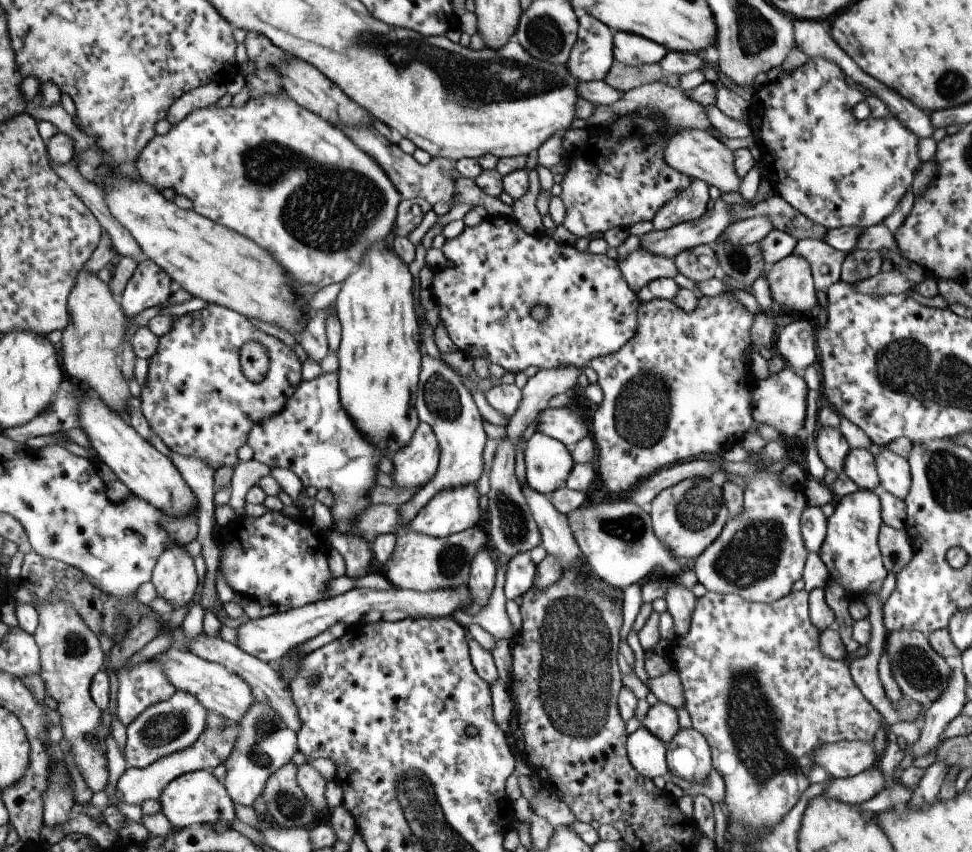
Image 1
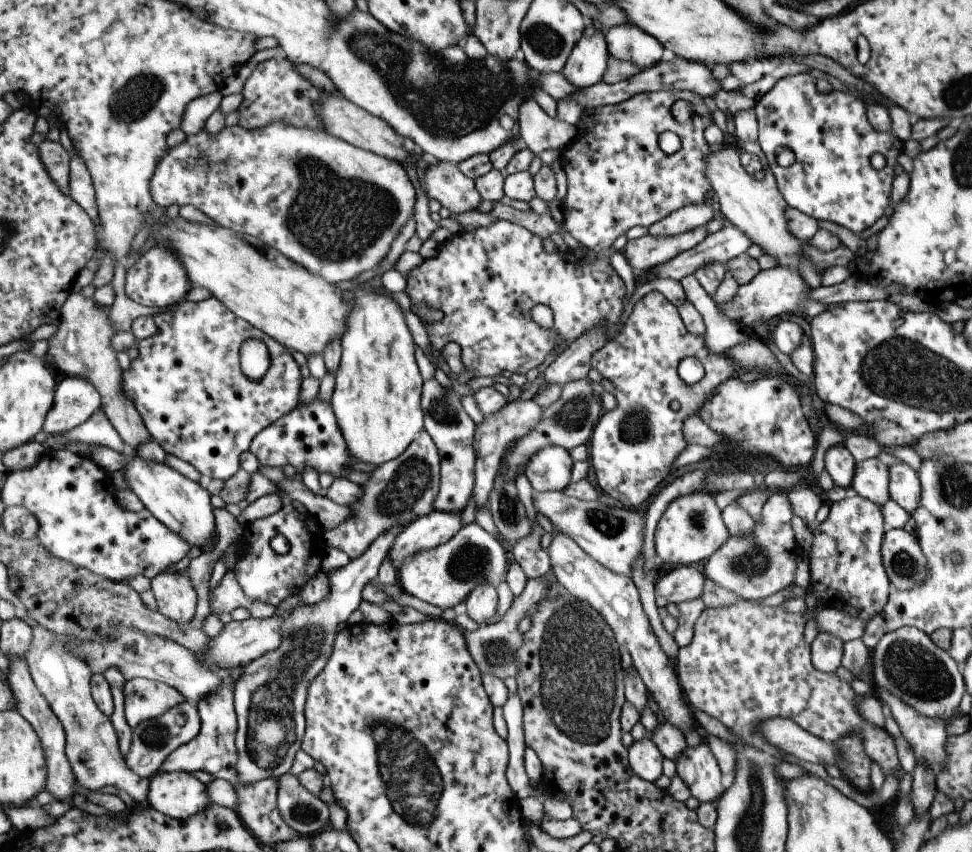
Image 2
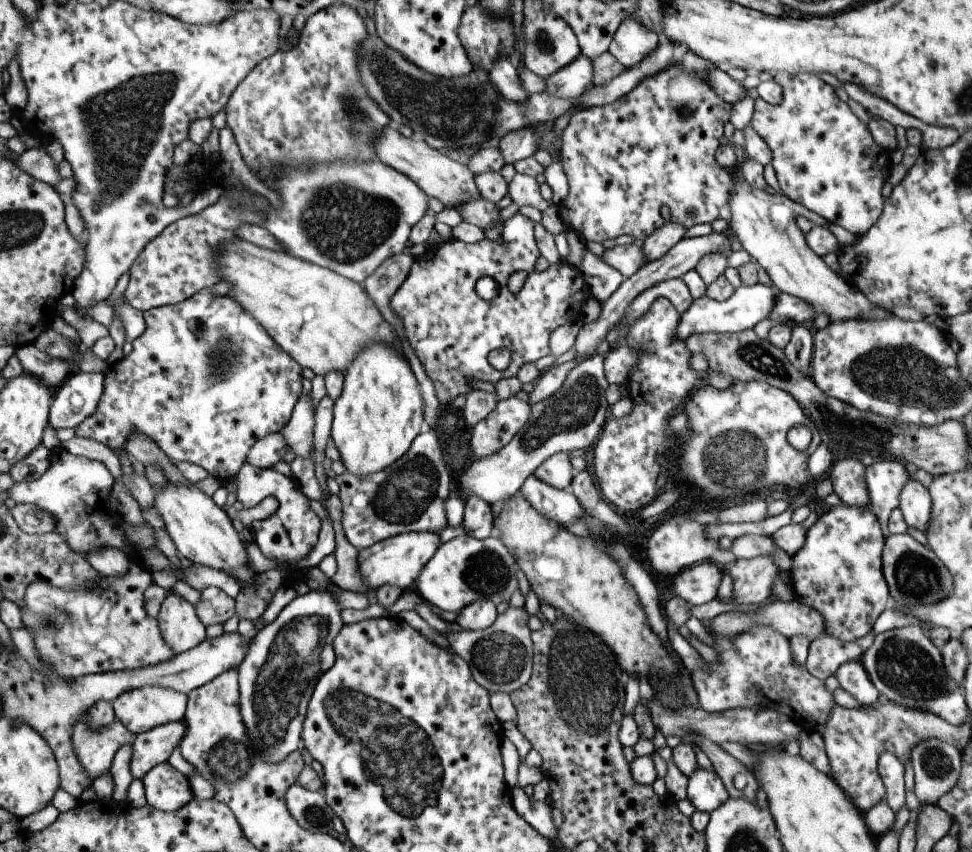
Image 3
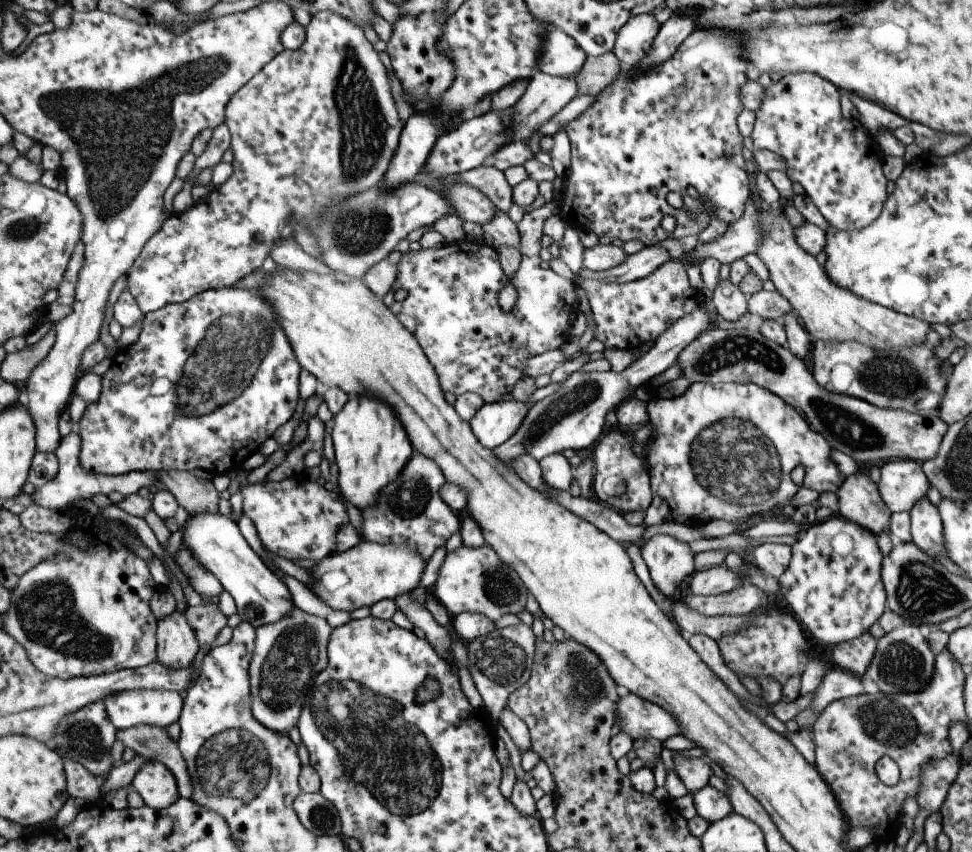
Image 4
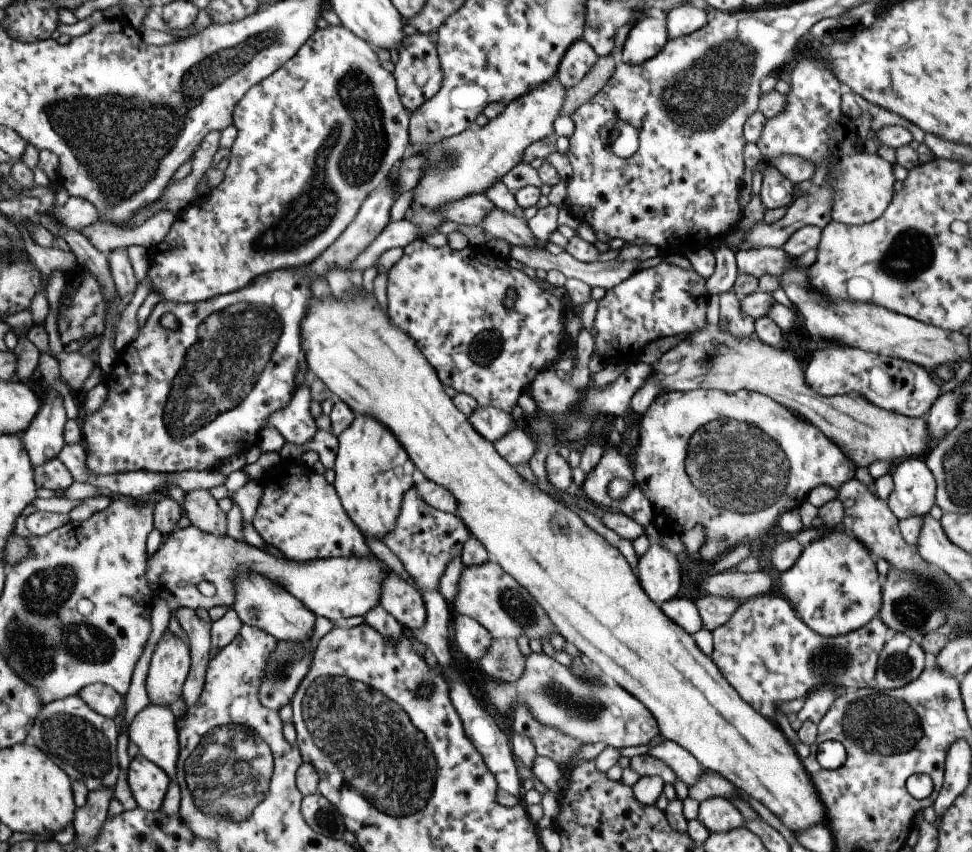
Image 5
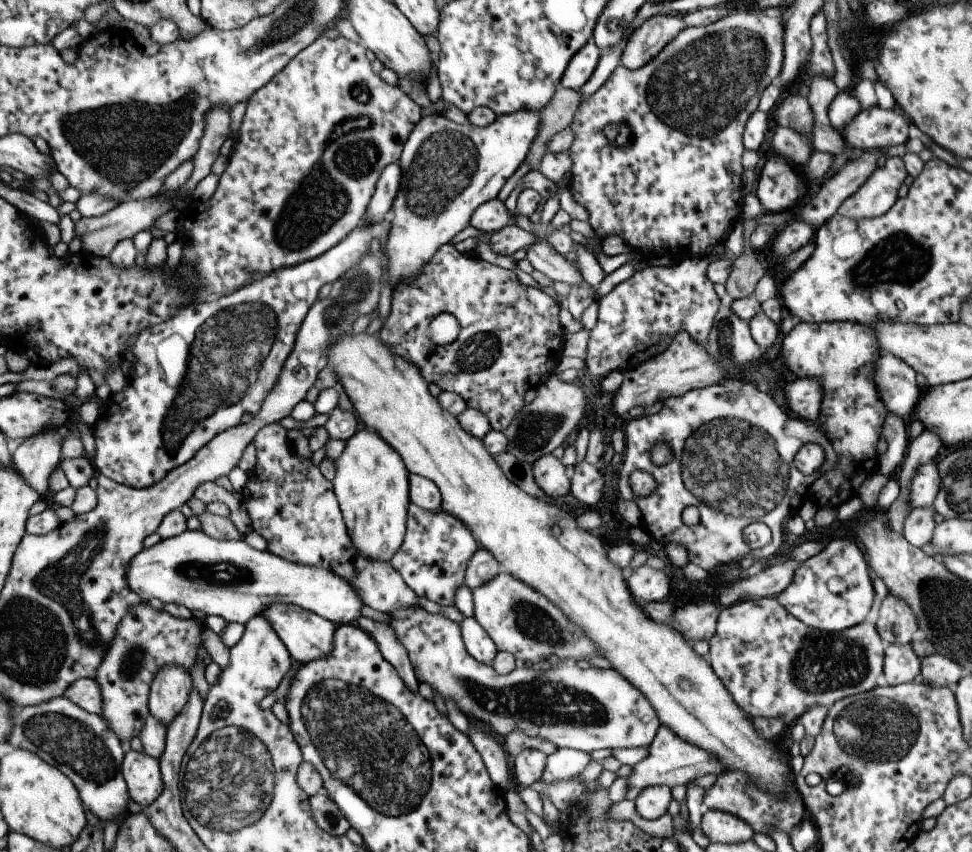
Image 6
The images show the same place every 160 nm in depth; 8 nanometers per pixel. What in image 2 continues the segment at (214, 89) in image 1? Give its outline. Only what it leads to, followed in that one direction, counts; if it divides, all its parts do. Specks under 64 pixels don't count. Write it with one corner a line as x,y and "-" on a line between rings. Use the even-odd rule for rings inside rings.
219,92
199,97
190,104
189,108
185,111
184,122
182,129
188,134
198,135
204,130
207,120
220,110
222,100
224,99

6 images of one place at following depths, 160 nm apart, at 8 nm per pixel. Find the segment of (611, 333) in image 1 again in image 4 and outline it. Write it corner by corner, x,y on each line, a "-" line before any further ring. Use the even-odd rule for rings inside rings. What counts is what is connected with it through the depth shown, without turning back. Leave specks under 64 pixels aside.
552,200
545,203
543,206
537,210
532,210
531,212
525,212
523,218
515,224
517,234
518,234
518,251
520,252
520,262
519,267
515,270
513,276
506,276
505,272
501,269
499,262
497,260
496,250
492,247
486,246
483,242
480,241
471,241
467,239
459,240
458,242
449,242
445,243
444,246
435,249
420,249
419,251
408,251
402,254
401,264
399,264
399,276
397,276
397,282
391,286
389,294
383,299
385,304
389,306
389,310
397,316
397,320
415,335
417,341
421,344
421,347
424,348
425,355
428,356
429,361
436,367
437,375
440,376
441,388
444,392
450,392
455,394
458,398
466,393
474,393
478,396
481,396
483,403
495,403
498,402
499,398
507,393
510,393
513,385
524,376
525,366
527,366
527,360
531,356
538,356
541,353
546,351
551,351
559,349
560,346
566,341
570,340
569,335
569,316
575,314
579,311
579,302
576,299
575,289
576,284
573,284
571,280
567,278
562,278
552,272
549,268
547,270
541,268
539,263
541,262
538,252
541,249
540,241
541,236
543,236
542,226
543,222
547,220
552,215
558,213
558,202
-
511,283
514,287
517,297
514,305
510,310
504,312
501,307
498,305
497,295
500,290
506,285

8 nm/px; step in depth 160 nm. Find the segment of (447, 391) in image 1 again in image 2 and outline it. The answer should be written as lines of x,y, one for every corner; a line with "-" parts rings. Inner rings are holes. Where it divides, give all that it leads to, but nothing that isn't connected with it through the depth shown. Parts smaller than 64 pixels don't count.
435,378
424,381
422,405
425,413
425,428
432,435
440,450
441,458
441,482
440,496
436,498
434,507
437,511
448,513
461,513
465,510
465,504
471,498
474,478
473,469
475,453
472,440
474,437
475,423
465,413
465,408
459,400
459,395
447,392
-
395,526
389,529
358,559
352,559
339,570
327,572
328,590
325,597
316,603
301,603
292,609
282,624
284,637
279,648
244,665
243,674
236,679
234,700
238,714
238,773
243,784
268,778
280,779
292,769
296,754
302,749
307,729
309,687
328,665
340,624
359,609
363,589
368,582
377,580
381,565
403,528

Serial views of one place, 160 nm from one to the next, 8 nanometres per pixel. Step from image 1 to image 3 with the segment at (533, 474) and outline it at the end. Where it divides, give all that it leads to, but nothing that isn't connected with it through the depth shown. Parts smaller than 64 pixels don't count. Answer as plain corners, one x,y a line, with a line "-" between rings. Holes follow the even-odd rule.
560,452
549,455
533,472
534,477
556,489
567,488
573,477
570,458

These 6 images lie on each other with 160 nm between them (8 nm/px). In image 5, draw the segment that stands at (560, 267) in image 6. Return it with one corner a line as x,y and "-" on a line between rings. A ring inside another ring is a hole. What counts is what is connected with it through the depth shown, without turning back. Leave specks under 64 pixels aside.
496,207
489,214
485,214
480,226
483,228
487,238
505,240
505,243
512,246
544,249
544,244
537,244
535,236
532,236
531,230
527,228
523,217
512,216
507,212
498,210

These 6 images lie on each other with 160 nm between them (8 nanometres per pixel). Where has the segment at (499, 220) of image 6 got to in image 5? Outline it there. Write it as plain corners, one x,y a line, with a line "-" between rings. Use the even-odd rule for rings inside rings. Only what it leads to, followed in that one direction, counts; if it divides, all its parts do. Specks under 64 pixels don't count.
483,193
469,194
469,197
445,206
444,213
447,221
473,226
480,224
485,214
489,214
493,208
493,204
483,196

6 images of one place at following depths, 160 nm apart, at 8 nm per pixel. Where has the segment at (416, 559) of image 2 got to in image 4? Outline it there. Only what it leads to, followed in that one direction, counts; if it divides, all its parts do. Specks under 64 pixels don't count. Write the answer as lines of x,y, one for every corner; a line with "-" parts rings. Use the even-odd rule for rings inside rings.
463,544
457,552
446,552
437,580
430,589
453,618
465,612
473,612
483,614
493,623
503,614
517,615
524,612
528,594
516,571
501,562
496,551
487,544
480,548

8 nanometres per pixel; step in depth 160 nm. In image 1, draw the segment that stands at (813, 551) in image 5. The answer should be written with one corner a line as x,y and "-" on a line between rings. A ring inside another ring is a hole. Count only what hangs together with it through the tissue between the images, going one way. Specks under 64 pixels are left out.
857,489
833,502
833,512
826,518
826,533
817,552
827,570
827,578
837,583
850,599
858,599
866,593
879,592
883,579
888,575
883,566
877,537
882,520
880,519
880,502
877,491

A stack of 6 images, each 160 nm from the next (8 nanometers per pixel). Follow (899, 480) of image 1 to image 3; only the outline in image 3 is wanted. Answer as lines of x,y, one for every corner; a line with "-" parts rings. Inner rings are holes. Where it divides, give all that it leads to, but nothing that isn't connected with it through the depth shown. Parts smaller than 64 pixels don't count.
912,478
903,485
897,507
907,527
924,532
930,517
931,501
928,490
919,481

